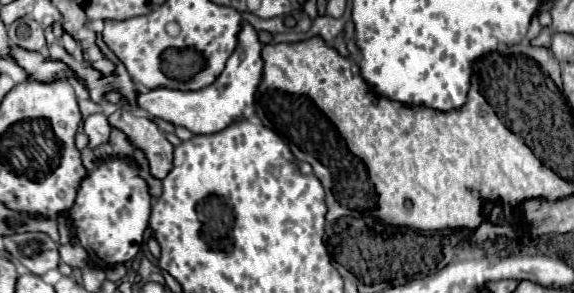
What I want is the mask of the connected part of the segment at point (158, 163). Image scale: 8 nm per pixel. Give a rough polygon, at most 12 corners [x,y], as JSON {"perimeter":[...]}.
{"perimeter":[[129,106],[109,116],[145,152],[153,178],[171,172],[173,144]]}

